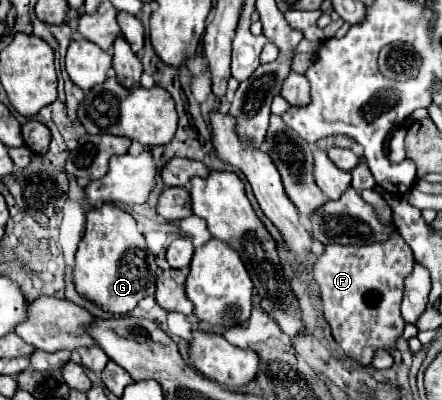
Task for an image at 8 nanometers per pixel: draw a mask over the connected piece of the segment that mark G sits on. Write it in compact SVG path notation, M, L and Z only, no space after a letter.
M102 204L100 208L92 208L88 212L86 230L76 252L76 292L110 314L128 314L142 298L154 296L156 276L156 256L150 254L132 214L116 204Z

